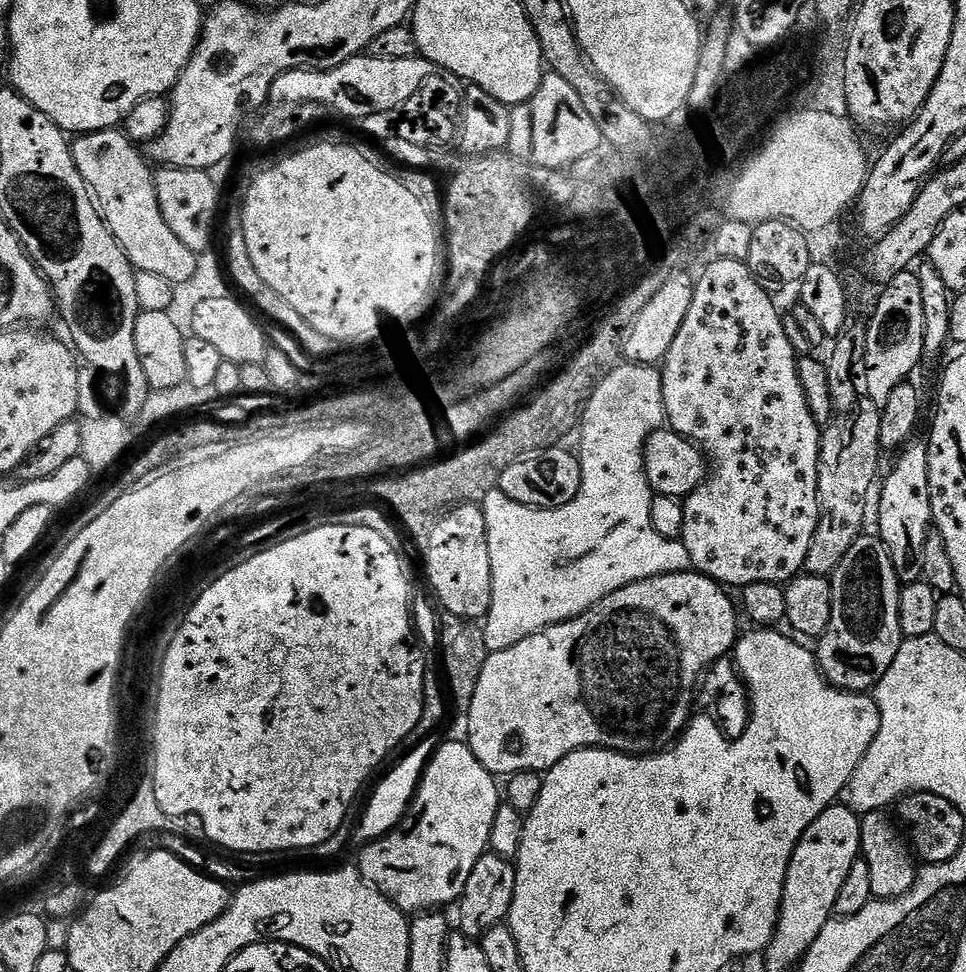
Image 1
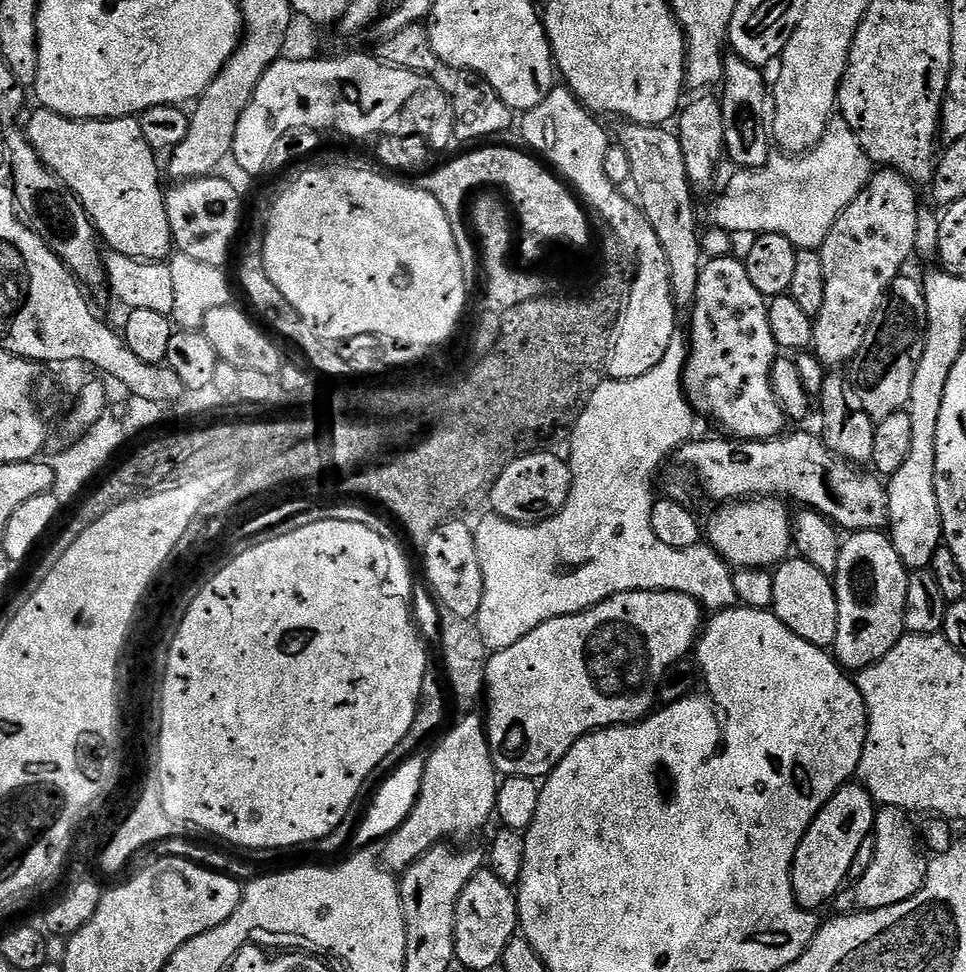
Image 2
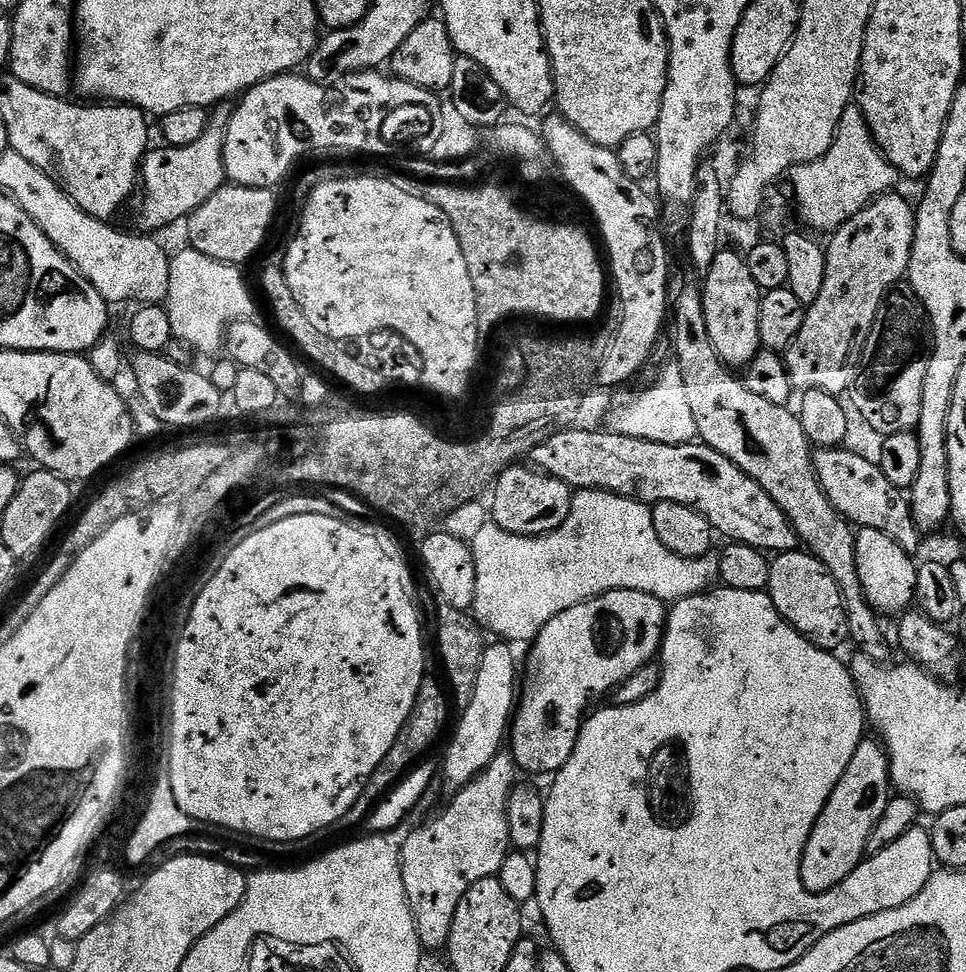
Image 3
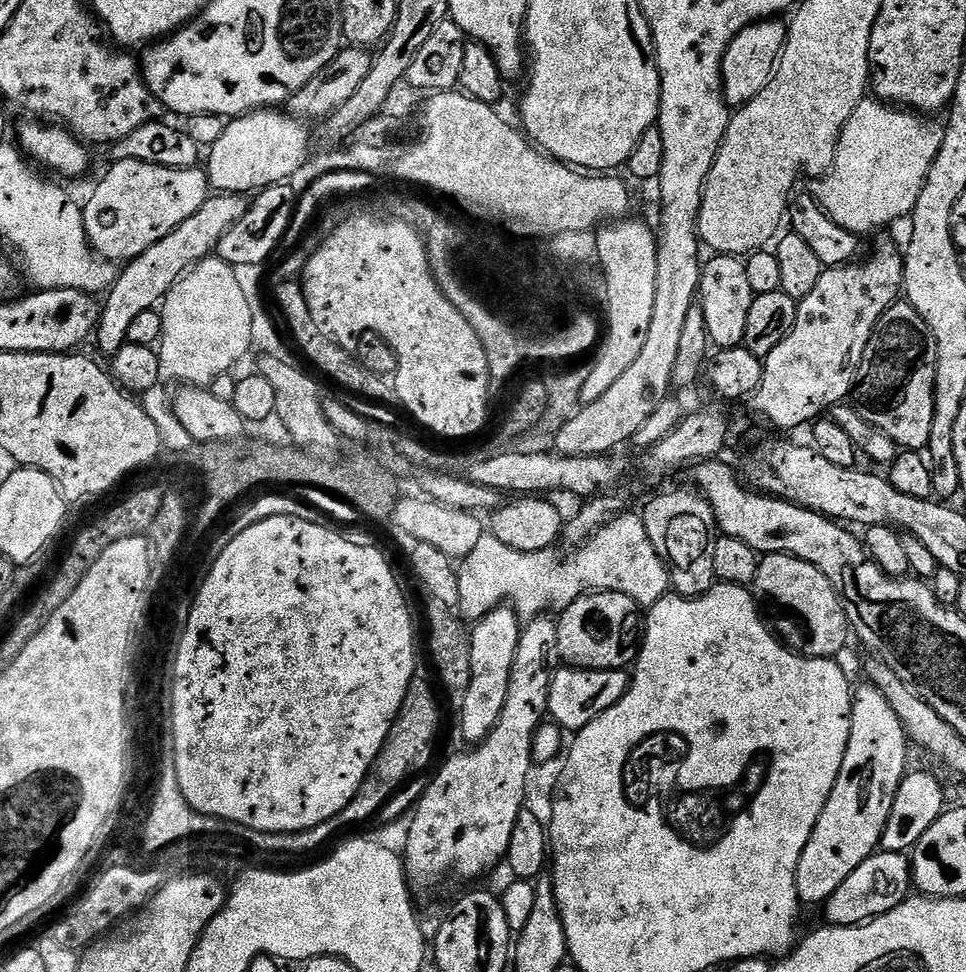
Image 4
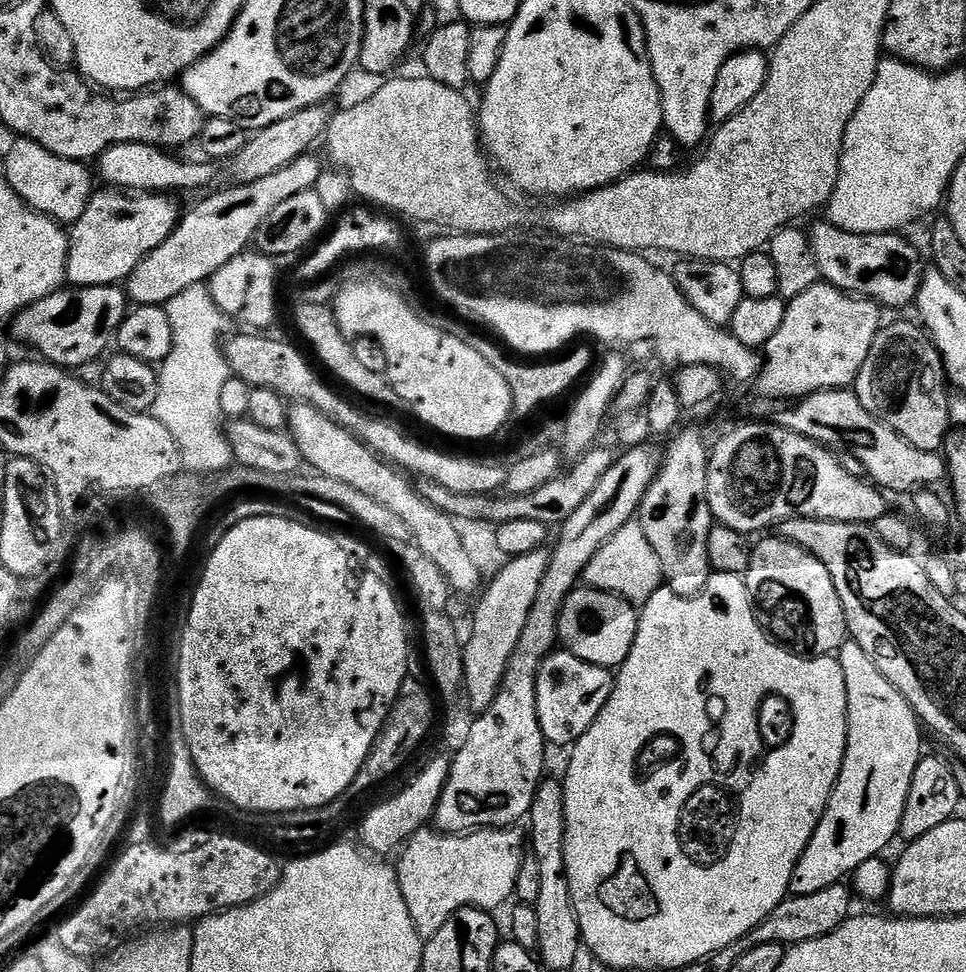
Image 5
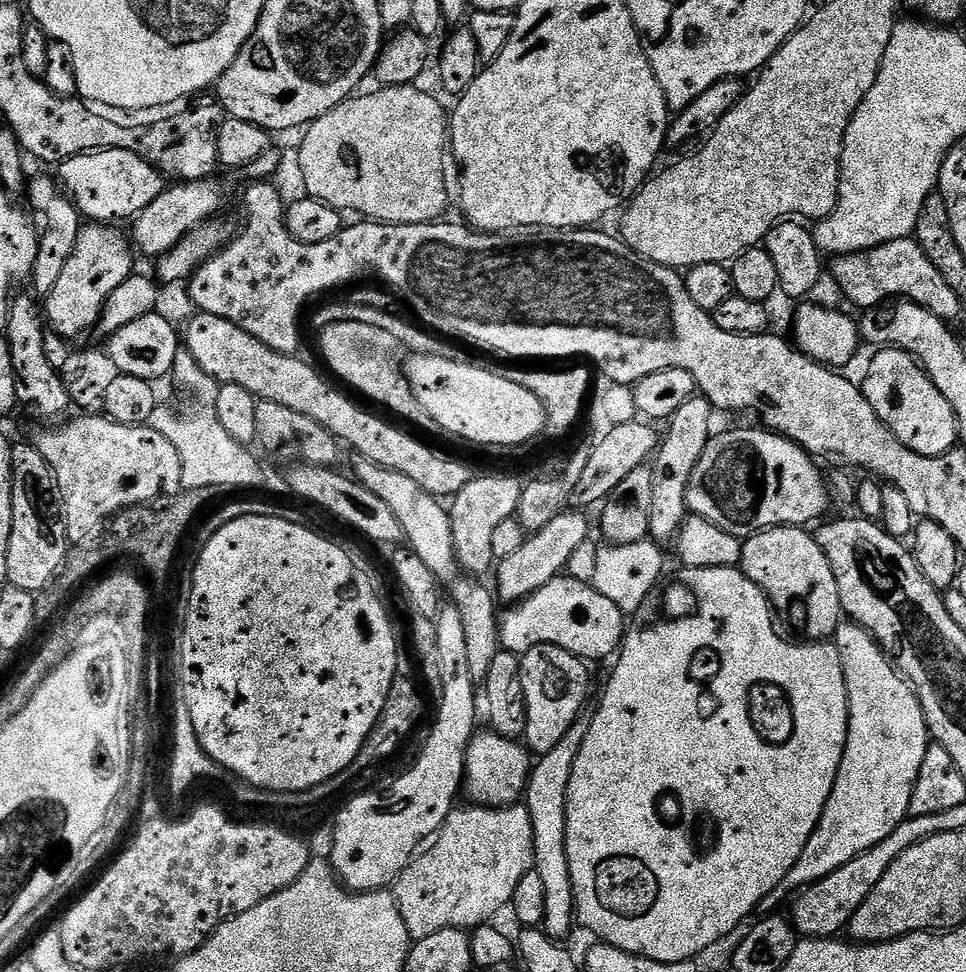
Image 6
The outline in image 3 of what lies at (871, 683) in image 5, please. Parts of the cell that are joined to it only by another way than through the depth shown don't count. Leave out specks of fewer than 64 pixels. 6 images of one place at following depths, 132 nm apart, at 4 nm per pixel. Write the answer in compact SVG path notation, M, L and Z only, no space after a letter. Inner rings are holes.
M866 738L854 750L854 758L850 758L850 766L846 766L846 774L842 774L842 782L834 786L834 794L826 802L814 830L804 847L804 856L800 859L800 877L804 889L808 892L831 892L839 889L840 884L852 871L861 867L868 850L868 839L876 829L890 799L890 777L888 774L888 753L883 744L875 739Z

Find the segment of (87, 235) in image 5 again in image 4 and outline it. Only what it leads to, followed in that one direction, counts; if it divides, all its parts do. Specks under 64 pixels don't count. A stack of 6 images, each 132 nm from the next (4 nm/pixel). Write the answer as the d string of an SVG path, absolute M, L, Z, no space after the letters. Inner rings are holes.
M128 160L113 163L108 169L82 207L92 251L113 262L129 262L145 254L166 234L182 226L186 218L194 218L210 195L208 173L200 166L174 169Z

